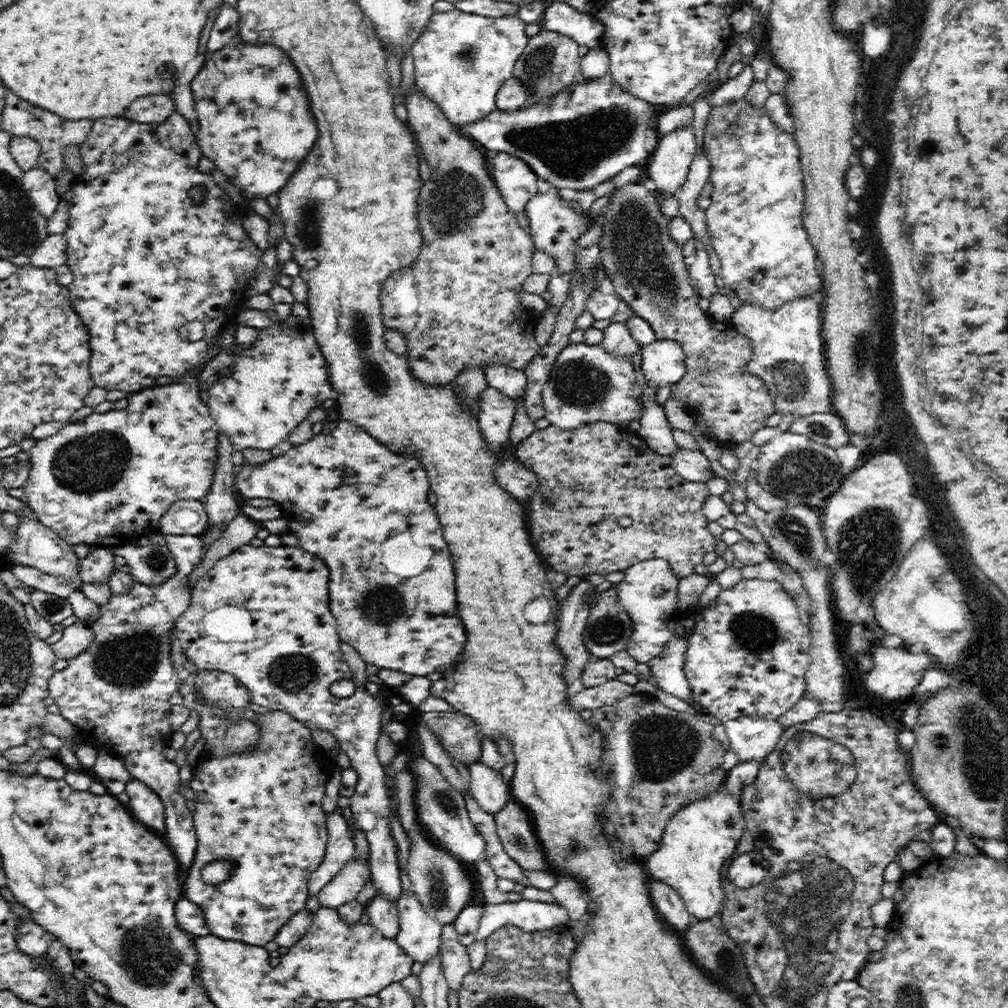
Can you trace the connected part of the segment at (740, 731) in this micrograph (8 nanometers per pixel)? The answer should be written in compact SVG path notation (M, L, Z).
M744 717L723 723L730 741L730 747L736 755L737 763L754 762L762 766L766 757L774 752L780 740L783 726L777 720L760 719L760 717Z

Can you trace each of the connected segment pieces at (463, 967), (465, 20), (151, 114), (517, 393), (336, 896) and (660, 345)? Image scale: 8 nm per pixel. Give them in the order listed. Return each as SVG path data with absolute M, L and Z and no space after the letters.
M453 925L445 926L441 930L440 956L442 974L448 987L459 996L462 983L471 974L471 968L467 947L460 944Z
M454 9L433 16L430 26L415 42L412 58L415 66L415 87L418 93L430 99L454 128L466 130L470 125L487 119L497 108L496 94L505 80L515 75L515 66L528 46L526 24L519 15L504 18L486 18Z
M171 93L160 96L162 98L156 98L154 102L152 102L152 94L136 98L124 110L124 118L141 123L164 122L175 111L175 102Z
M498 365L485 372L486 380L490 387L498 389L501 394L514 402L524 399L528 386L528 377L523 370L514 370L510 367L502 368Z
M368 850L368 856L361 856L360 854L357 854L357 852L354 852L342 866L340 866L340 870L338 870L338 873L322 888L322 891L318 894L318 901L320 901L321 908L328 908L332 910L338 910L340 906L346 906L346 904L354 904L358 898L358 894L366 888L366 884L372 880L372 871L371 871L371 860L369 859L369 850Z
M657 338L641 345L643 373L658 387L675 384L687 371L687 356L675 338Z

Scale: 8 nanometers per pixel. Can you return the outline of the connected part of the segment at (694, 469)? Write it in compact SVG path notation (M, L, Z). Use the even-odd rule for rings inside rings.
M680 449L673 457L678 475L686 481L707 483L710 478L716 477L710 467L708 456L700 451Z

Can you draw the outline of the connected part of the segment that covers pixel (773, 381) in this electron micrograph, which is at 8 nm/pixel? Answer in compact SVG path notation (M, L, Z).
M816 296L789 302L773 313L743 304L730 321L738 334L750 339L752 358L747 371L762 381L775 413L783 417L791 414L794 419L800 419L814 414L837 414L833 382L827 367L824 305Z

